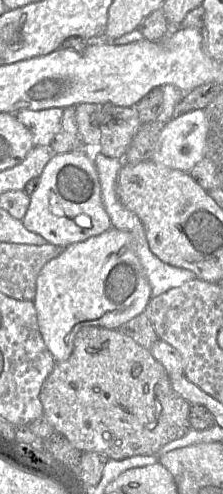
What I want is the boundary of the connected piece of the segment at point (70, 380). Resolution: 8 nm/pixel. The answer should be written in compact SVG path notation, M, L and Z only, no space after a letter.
M96 326L81 327L74 337L73 351L69 358L55 362L51 373L44 380L39 398L43 415L80 452L97 452L108 459L123 460L138 455L157 455L167 443L182 437L191 427L191 404L177 394L169 376L151 354L118 330Z

